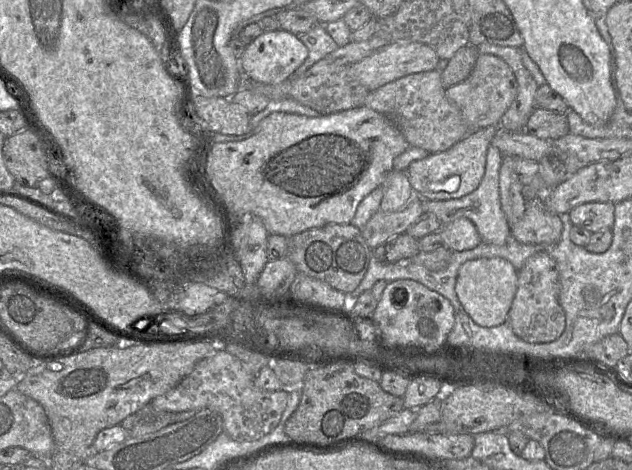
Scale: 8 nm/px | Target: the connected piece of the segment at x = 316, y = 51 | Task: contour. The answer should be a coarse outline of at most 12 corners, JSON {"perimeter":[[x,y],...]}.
{"perimeter":[[318,25],[298,36],[309,54],[291,77],[302,75],[339,48]]}

